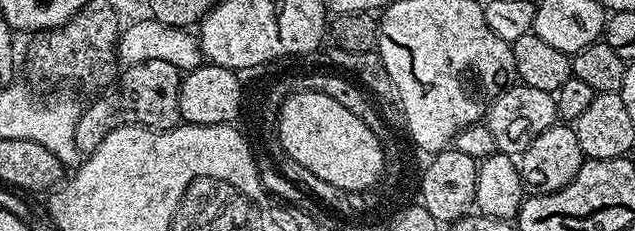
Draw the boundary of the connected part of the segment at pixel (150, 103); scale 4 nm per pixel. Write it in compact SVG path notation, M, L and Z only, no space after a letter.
M151 59L151 63L124 66L112 84L111 89L115 92L99 98L93 106L89 105L84 110L85 121L75 127L75 147L79 147L82 155L93 153L111 131L124 125L143 125L146 129L173 129L182 124L179 111L182 76L180 69L162 60Z

